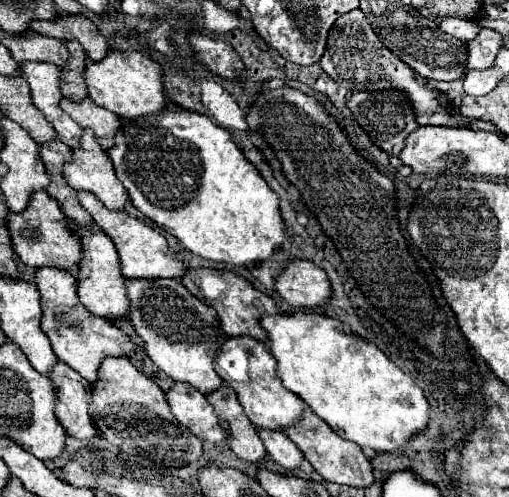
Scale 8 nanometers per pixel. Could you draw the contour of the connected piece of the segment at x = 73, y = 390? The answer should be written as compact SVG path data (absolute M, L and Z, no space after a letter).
M63 361L55 363L47 375L57 391L55 415L65 431L79 439L93 439L97 435L95 425L89 419L91 385L77 371L73 371Z

